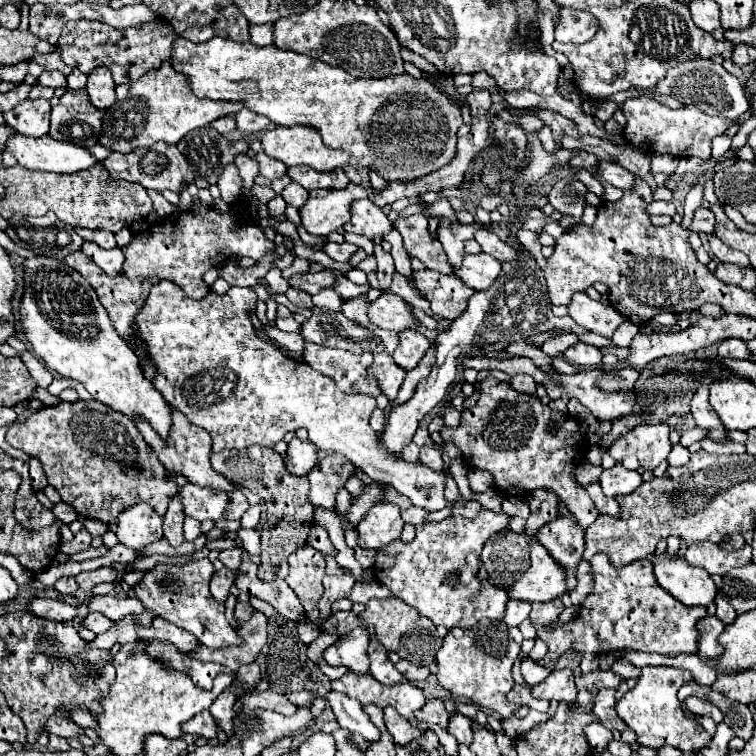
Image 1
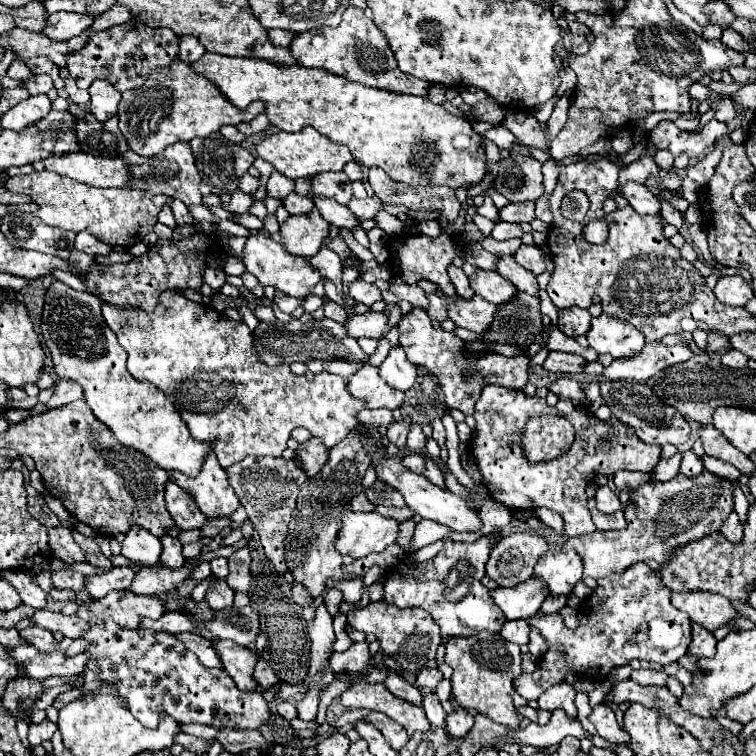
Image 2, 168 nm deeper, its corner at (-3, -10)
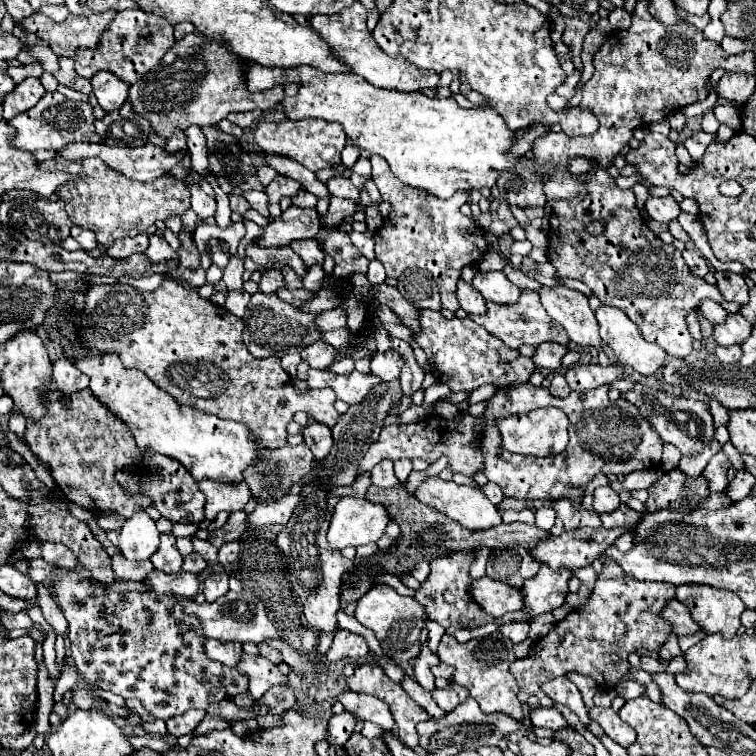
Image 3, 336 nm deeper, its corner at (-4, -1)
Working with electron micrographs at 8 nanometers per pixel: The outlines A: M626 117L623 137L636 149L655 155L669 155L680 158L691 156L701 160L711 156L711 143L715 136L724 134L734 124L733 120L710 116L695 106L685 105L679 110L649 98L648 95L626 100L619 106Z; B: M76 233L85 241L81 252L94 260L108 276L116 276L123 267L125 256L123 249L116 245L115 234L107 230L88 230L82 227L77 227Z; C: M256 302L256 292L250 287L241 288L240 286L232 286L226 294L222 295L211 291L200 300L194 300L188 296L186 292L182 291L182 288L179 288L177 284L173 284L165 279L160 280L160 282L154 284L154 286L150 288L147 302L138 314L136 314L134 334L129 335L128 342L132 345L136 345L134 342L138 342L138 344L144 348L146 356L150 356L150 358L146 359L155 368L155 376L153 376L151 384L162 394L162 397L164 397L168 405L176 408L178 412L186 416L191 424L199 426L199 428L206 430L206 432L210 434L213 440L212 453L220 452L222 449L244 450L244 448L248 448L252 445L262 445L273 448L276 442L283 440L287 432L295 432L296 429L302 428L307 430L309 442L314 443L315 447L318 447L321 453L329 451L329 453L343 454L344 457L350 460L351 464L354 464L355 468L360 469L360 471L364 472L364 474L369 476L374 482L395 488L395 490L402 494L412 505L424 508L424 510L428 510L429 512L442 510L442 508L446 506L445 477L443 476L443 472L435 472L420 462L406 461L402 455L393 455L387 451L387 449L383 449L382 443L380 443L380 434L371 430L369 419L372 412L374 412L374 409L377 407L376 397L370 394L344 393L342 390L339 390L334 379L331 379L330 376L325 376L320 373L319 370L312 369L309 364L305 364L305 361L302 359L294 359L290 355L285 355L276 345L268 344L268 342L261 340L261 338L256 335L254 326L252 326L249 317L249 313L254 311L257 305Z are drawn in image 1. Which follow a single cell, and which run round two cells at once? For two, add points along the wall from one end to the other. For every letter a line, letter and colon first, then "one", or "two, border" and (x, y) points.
A: one
B: two, border (85, 241), (94, 241), (104, 248), (116, 246)
C: one

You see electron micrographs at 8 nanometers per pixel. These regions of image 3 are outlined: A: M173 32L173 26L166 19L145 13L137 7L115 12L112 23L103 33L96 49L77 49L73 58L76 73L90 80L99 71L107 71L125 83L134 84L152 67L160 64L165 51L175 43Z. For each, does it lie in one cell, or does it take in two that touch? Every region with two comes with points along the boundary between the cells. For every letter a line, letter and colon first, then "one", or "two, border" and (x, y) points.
A: one

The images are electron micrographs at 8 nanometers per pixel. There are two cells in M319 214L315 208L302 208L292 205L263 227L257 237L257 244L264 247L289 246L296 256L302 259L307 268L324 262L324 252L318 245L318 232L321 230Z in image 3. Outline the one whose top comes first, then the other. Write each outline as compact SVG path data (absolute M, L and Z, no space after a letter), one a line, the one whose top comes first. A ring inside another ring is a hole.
M292 205L263 227L257 244L264 247L285 247L296 240L317 238L320 228L319 214L315 208Z
M317 238L307 239L307 240L296 240L290 243L292 250L296 256L302 259L302 262L305 263L307 268L312 267L315 263L322 264L324 262L324 252L321 250L321 247L318 245Z

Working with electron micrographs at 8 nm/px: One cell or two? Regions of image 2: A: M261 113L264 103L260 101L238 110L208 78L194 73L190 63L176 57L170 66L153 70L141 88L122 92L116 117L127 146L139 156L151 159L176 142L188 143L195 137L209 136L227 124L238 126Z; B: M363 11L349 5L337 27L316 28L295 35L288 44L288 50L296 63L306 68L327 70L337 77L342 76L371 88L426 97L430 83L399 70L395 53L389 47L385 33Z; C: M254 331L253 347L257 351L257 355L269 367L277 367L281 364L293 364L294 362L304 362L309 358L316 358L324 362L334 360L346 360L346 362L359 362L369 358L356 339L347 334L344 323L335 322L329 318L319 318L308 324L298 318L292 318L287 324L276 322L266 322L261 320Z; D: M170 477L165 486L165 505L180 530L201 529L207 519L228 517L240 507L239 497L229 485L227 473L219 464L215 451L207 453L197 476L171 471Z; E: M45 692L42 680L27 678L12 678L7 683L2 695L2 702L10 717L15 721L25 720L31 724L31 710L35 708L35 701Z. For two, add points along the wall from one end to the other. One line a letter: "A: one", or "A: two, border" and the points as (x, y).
A: one
B: one
C: one
D: two, border (171, 477), (192, 498), (208, 518)
E: one

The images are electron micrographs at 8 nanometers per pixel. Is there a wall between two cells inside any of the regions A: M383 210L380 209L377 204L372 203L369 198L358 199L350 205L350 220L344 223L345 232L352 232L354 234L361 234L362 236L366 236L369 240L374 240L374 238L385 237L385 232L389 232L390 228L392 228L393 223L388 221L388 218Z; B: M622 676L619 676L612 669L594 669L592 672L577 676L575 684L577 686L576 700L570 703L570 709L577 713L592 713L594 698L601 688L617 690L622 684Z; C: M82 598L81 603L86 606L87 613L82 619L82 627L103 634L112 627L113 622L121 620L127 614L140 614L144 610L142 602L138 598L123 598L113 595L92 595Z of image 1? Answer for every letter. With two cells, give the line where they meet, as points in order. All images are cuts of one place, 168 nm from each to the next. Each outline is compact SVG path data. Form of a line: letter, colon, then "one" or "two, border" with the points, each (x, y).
A: one
B: one
C: two, border (87, 612), (97, 611), (102, 613), (112, 623)

